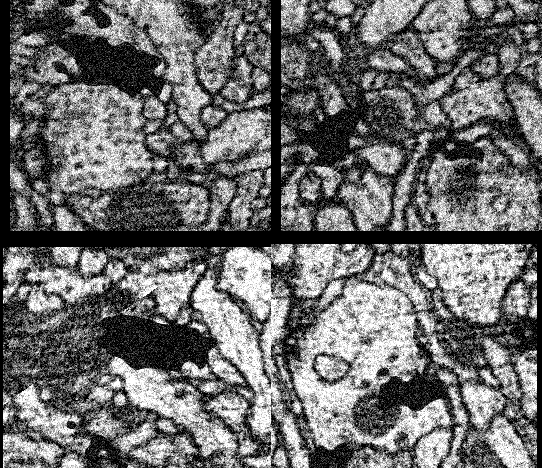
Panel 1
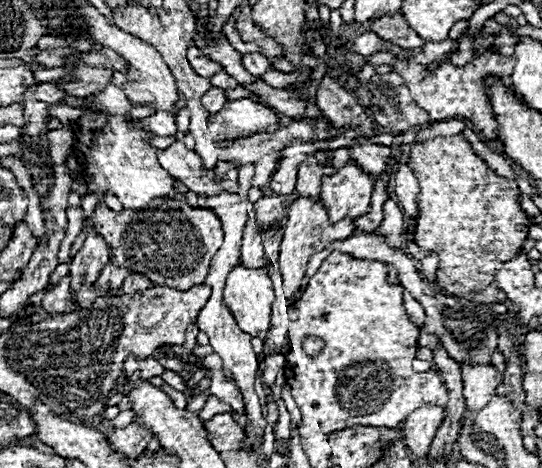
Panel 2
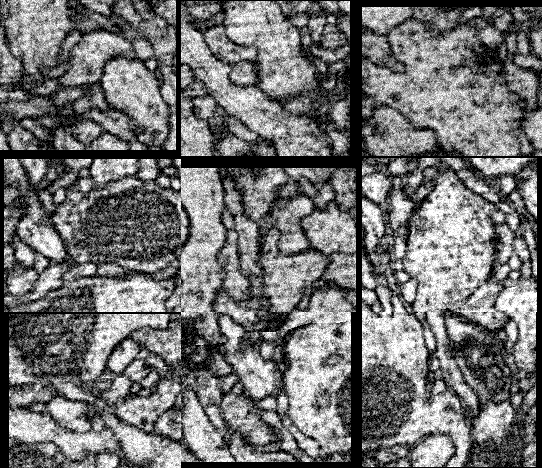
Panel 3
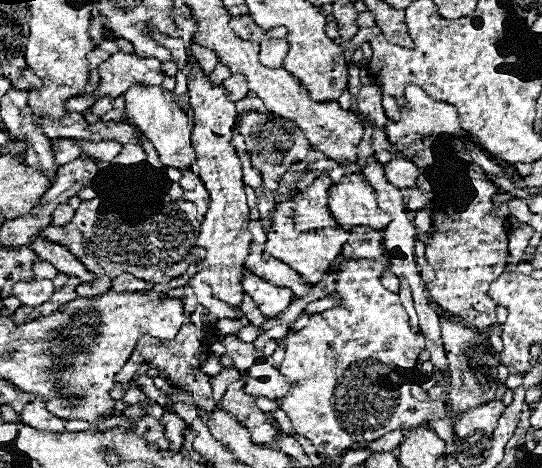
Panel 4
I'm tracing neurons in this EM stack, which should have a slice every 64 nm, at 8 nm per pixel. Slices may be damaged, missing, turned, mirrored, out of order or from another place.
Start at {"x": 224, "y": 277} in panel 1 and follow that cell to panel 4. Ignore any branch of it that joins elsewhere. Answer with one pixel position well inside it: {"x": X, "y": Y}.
{"x": 273, "y": 300}

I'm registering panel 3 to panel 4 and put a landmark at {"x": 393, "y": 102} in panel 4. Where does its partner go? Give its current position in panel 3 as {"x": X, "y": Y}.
{"x": 377, "y": 125}

